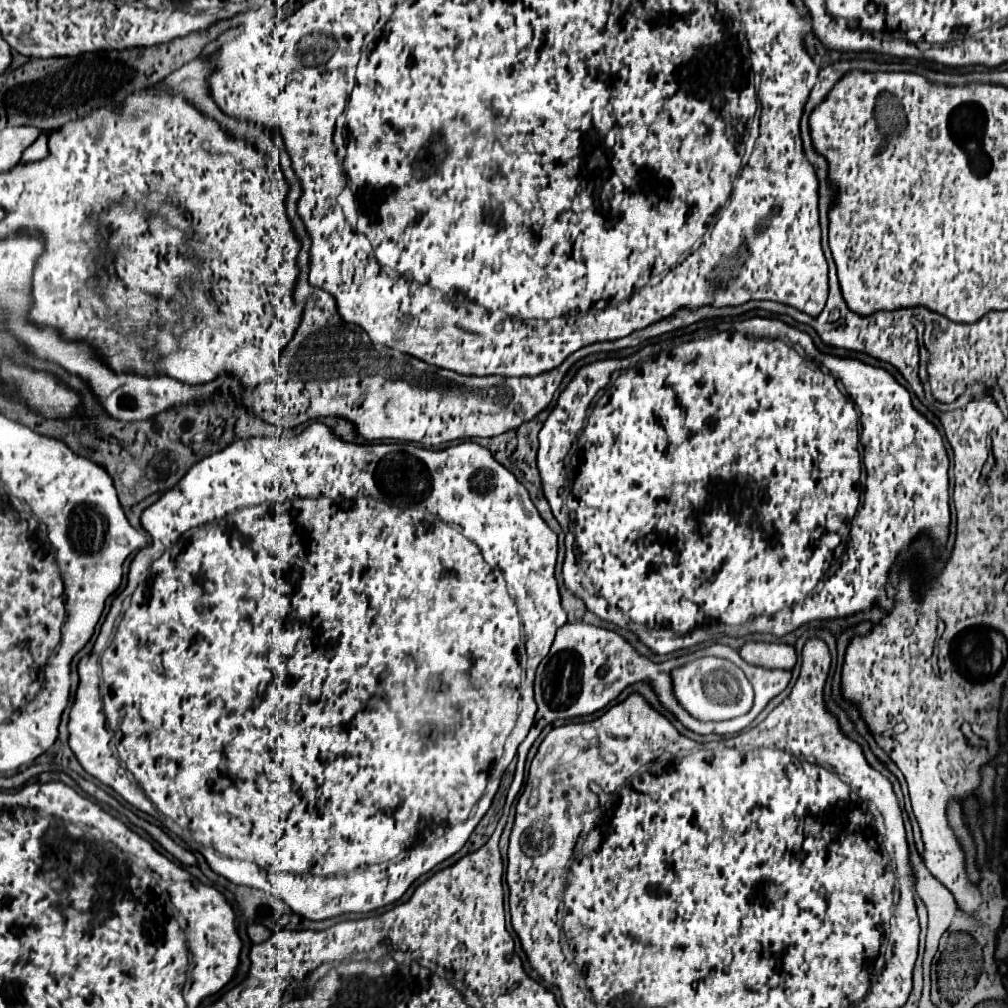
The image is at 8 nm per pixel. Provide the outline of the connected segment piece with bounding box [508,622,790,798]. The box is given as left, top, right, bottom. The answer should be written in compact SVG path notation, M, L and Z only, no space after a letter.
M564 624L554 638L554 644L550 648L550 652L544 656L544 660L540 662L538 670L536 670L536 680L534 680L534 698L538 704L538 712L536 712L536 722L532 726L532 730L528 732L526 740L518 746L518 764L516 764L516 774L512 780L512 786L508 790L508 798L514 798L522 786L524 780L524 764L526 764L526 754L532 746L532 742L538 738L538 734L542 732L542 728L554 720L568 720L568 718L578 718L578 716L588 716L594 714L602 708L606 708L628 684L640 682L640 680L648 680L660 702L692 732L696 734L736 734L740 730L744 730L760 712L762 708L774 698L778 696L790 682L790 672L786 670L766 670L766 668L758 668L752 666L748 662L744 662L742 658L728 658L730 662L734 662L738 668L744 670L746 678L750 680L752 688L754 688L754 706L748 714L740 716L740 718L732 718L728 722L700 722L698 718L692 718L692 714L688 714L684 710L684 706L680 706L680 702L676 702L676 696L672 694L672 670L680 668L692 660L703 656L720 656L720 643L710 644L700 650L692 652L690 655L680 656L680 658L670 658L666 662L650 662L648 658L640 656L622 636L618 636L612 630L606 628L598 628L598 626L590 626L590 624Z

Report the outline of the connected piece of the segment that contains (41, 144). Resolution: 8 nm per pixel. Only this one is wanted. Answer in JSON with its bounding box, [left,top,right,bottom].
[20,138,48,164]

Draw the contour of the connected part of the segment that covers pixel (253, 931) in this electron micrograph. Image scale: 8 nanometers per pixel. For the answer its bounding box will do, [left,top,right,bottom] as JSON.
[248,924,272,943]

